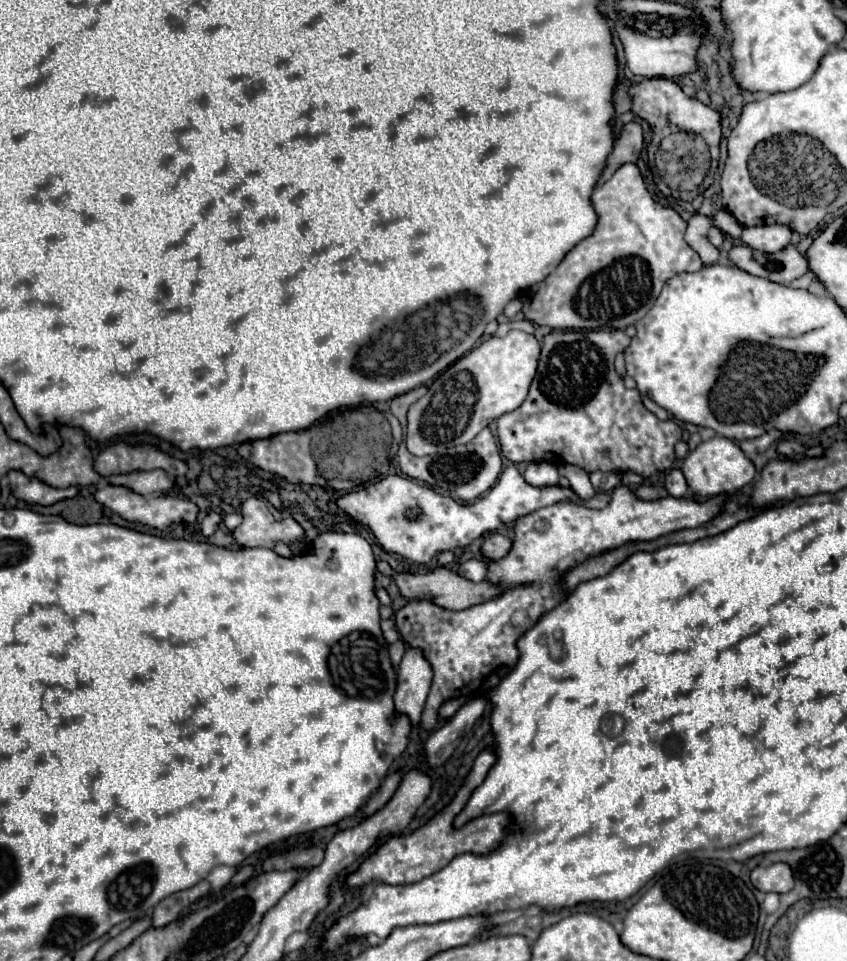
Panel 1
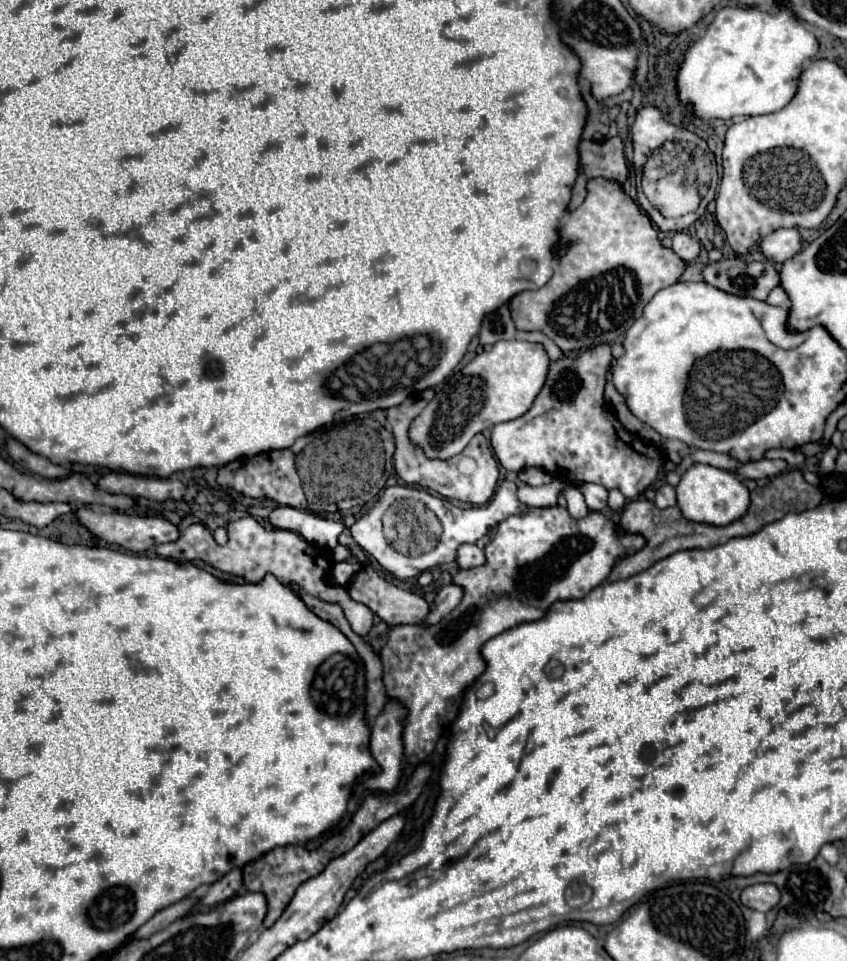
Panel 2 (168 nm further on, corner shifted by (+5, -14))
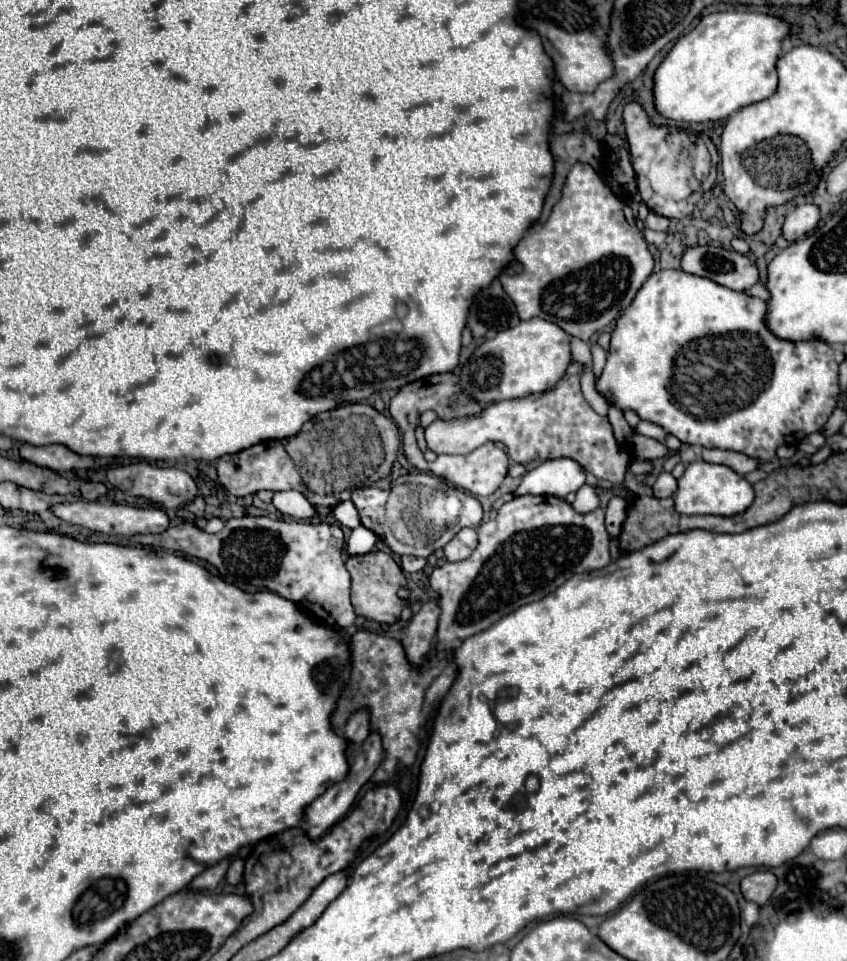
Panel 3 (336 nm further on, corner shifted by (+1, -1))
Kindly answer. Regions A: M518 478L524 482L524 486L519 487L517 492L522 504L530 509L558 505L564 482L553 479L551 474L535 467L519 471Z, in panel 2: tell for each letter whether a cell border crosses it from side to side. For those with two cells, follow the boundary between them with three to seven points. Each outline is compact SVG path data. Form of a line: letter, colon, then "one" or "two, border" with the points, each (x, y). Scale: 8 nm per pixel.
A: two, border (554, 479), (549, 483), (540, 485), (524, 484)

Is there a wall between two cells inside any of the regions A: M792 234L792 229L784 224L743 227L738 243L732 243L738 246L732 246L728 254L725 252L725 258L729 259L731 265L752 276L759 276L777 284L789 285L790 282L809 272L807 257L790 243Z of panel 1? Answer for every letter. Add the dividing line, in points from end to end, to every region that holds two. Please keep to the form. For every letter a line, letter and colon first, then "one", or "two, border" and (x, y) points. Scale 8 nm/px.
A: two, border (738, 242), (740, 241), (750, 247), (767, 252), (778, 251), (790, 244)

